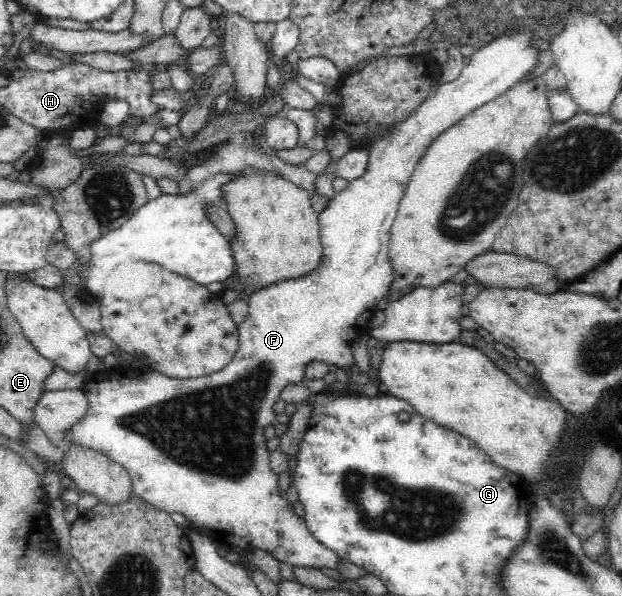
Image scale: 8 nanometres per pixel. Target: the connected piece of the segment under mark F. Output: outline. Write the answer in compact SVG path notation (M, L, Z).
M513 31L513 33L507 33L507 35L497 37L497 39L491 41L489 45L481 47L481 49L471 57L471 65L463 69L461 76L459 76L456 81L439 86L437 91L435 91L435 95L433 95L433 97L430 96L419 105L415 113L412 113L406 121L403 121L398 127L390 130L385 136L382 136L372 146L368 147L368 162L365 171L359 177L348 181L347 187L340 193L337 193L329 202L329 205L318 213L322 254L320 263L317 264L315 271L307 272L303 276L287 278L276 281L275 283L270 283L245 297L248 305L248 314L240 324L236 324L237 336L239 337L237 351L233 354L232 359L224 365L223 369L209 374L208 376L201 376L200 378L192 377L184 380L163 376L159 372L135 373L133 370L125 370L124 373L128 373L125 375L123 374L122 368L119 374L117 369L113 370L109 368L105 370L103 372L103 379L101 379L101 372L97 372L97 375L93 375L93 377L88 378L87 381L82 383L81 390L85 394L84 398L87 402L87 409L84 411L84 414L61 435L62 445L65 447L73 442L73 444L83 445L87 449L97 450L107 457L110 457L130 475L135 496L141 497L146 503L153 504L153 507L163 509L170 514L183 513L183 515L186 515L193 523L195 527L194 531L198 532L200 535L209 537L213 541L225 541L225 543L229 543L229 545L239 545L239 547L243 547L246 551L247 547L259 547L259 549L275 555L277 559L283 559L283 561L289 563L289 565L305 565L305 568L313 567L313 569L329 572L337 577L338 570L342 565L341 557L331 549L326 549L321 543L317 542L317 539L313 538L313 535L309 533L307 525L303 523L303 519L297 519L297 517L293 515L293 511L285 505L287 501L285 501L283 497L277 495L277 479L275 479L275 475L269 471L269 465L267 465L267 453L265 453L266 439L263 439L263 429L269 426L272 421L275 421L273 404L280 398L280 393L285 388L285 385L301 382L305 379L304 369L307 363L315 360L323 361L329 366L335 364L337 367L347 370L351 370L351 367L355 365L355 358L351 352L351 345L368 333L368 322L377 310L375 308L376 304L381 297L387 293L389 286L394 280L393 264L389 261L390 232L392 231L393 223L397 217L399 205L402 198L405 196L408 181L412 176L417 162L423 157L424 151L429 147L429 144L431 144L440 133L456 125L465 118L467 113L472 112L475 108L481 107L488 101L493 101L493 99L506 93L510 88L513 88L521 81L521 77L525 76L525 73L529 73L529 71L536 67L537 61L540 59L537 59L537 49L527 49L527 39L529 39L529 35L531 35L530 31Z

